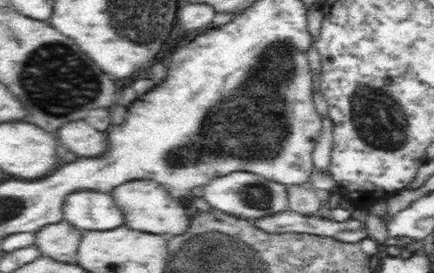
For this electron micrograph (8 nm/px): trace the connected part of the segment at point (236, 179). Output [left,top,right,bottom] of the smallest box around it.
[202,172,291,221]

